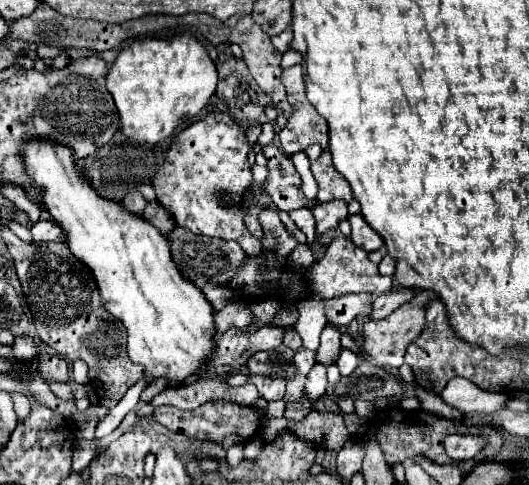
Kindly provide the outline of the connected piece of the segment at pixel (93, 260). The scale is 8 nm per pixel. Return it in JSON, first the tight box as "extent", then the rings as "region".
{"extent":[19,139,217,439],"region":[[[29,139],[21,151],[19,151],[25,173],[31,177],[31,185],[39,189],[39,201],[41,209],[51,215],[51,219],[61,227],[63,233],[67,233],[65,243],[75,255],[75,259],[85,265],[99,289],[99,295],[103,299],[103,307],[107,313],[111,313],[117,321],[121,321],[127,329],[127,355],[133,363],[139,363],[145,367],[145,377],[139,379],[121,401],[105,415],[97,429],[95,429],[95,439],[103,439],[109,433],[113,433],[129,411],[135,409],[139,403],[141,391],[153,383],[153,379],[165,377],[169,387],[185,385],[191,377],[197,379],[201,373],[203,365],[215,355],[217,351],[217,341],[215,341],[215,321],[213,321],[213,305],[207,301],[203,291],[193,285],[177,263],[171,257],[171,243],[167,235],[159,233],[149,221],[143,217],[131,213],[125,209],[119,201],[111,201],[101,197],[85,177],[85,171],[75,163],[73,151],[69,147],[63,147],[51,139]]]}

